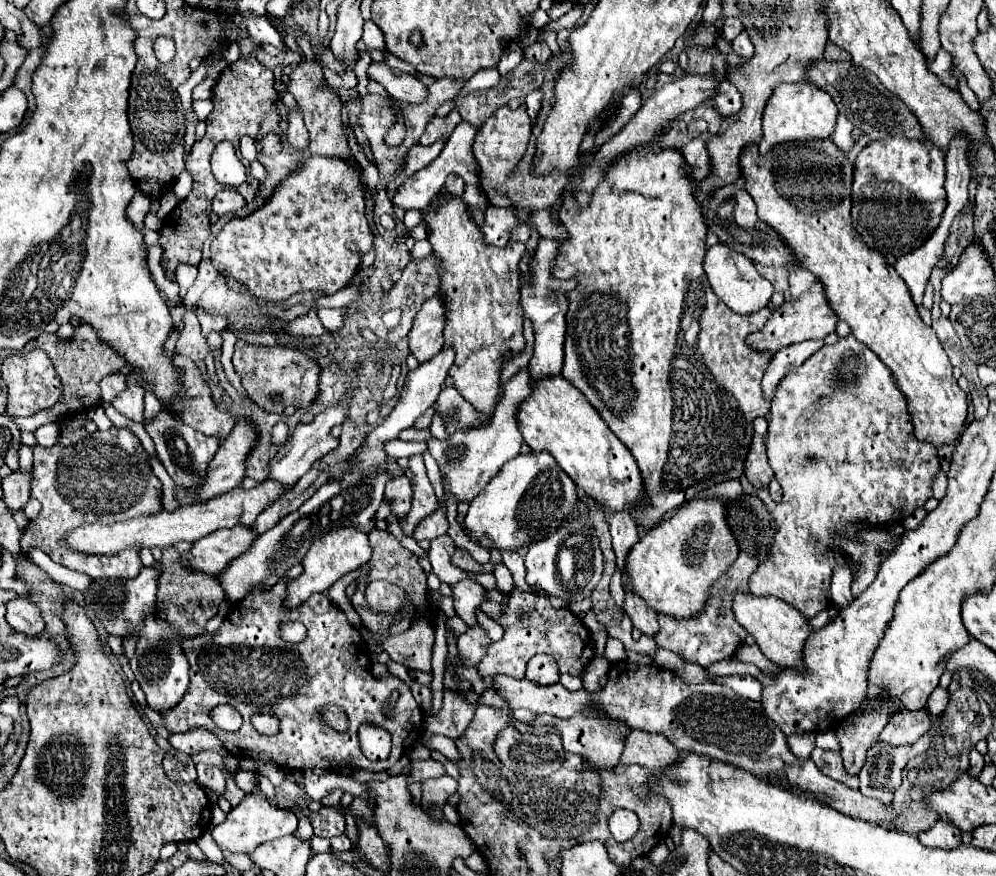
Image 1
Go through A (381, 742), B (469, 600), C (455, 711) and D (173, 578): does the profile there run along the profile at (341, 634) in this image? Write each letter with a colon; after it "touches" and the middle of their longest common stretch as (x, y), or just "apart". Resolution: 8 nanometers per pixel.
A: touches (360, 746)
B: apart
C: touches (422, 722)
D: touches (195, 635)

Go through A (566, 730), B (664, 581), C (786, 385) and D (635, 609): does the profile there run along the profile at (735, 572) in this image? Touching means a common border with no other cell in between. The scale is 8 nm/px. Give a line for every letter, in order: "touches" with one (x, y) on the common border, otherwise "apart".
A: apart
B: touches (707, 599)
C: touches (751, 577)
D: touches (659, 627)

